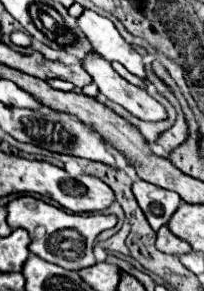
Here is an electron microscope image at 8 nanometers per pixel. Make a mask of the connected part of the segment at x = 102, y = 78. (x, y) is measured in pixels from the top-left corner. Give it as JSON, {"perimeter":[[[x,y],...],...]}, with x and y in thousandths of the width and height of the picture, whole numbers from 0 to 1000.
{"perimeter":[[[480,182],[431,189],[431,210],[412,203],[402,223],[451,258],[461,285],[480,292],[510,333],[598,361],[657,402],[696,416],[794,416],[824,402],[814,375],[765,340],[745,340],[706,306],[637,292],[618,271],[598,271],[539,230],[539,216],[510,196],[490,196]]]}

